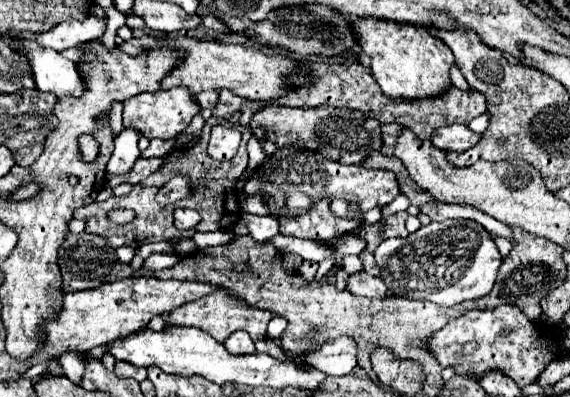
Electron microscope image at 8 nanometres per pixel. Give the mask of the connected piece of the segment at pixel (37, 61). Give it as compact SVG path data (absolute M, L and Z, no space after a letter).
M36 42L16 44L28 62L32 62L32 74L36 80L36 88L40 92L52 92L56 96L80 94L82 78L76 62L64 58L56 50L44 50L36 46Z

